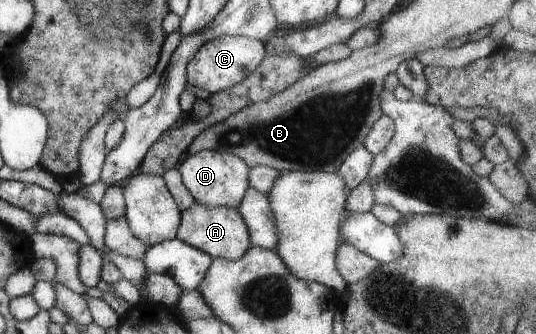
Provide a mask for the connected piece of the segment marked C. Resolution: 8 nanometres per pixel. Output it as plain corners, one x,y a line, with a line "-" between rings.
219,36
210,39
200,45
186,63
186,83
211,94
227,89
251,73
265,54
263,43
247,36

